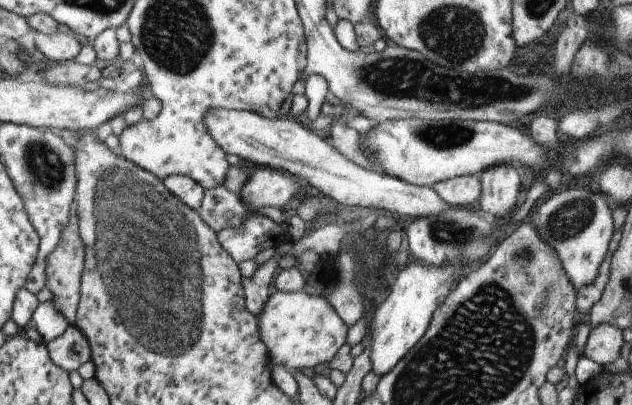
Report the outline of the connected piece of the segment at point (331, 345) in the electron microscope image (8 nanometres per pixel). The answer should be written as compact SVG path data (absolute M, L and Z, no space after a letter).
M272 292L264 302L260 316L256 316L256 328L260 342L266 348L270 364L280 365L289 371L314 368L324 364L336 354L346 340L348 327L336 311L320 296L300 292Z

